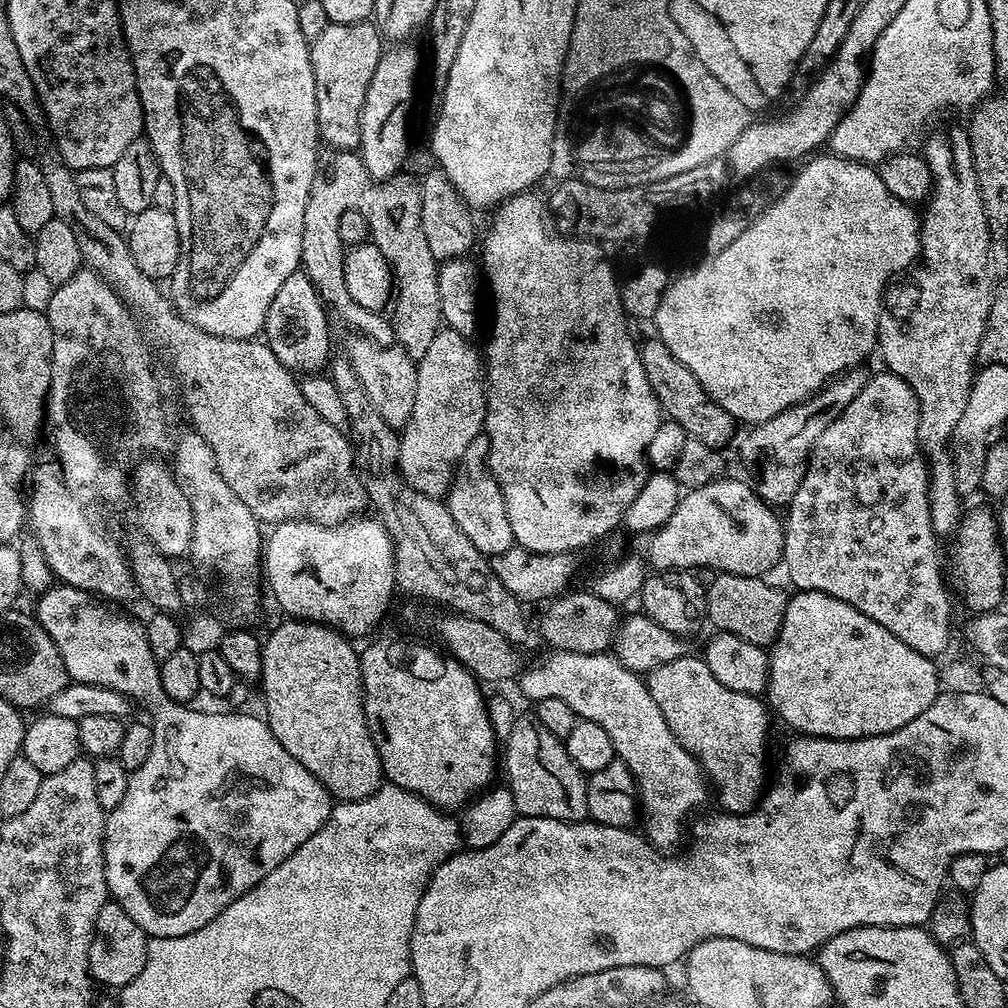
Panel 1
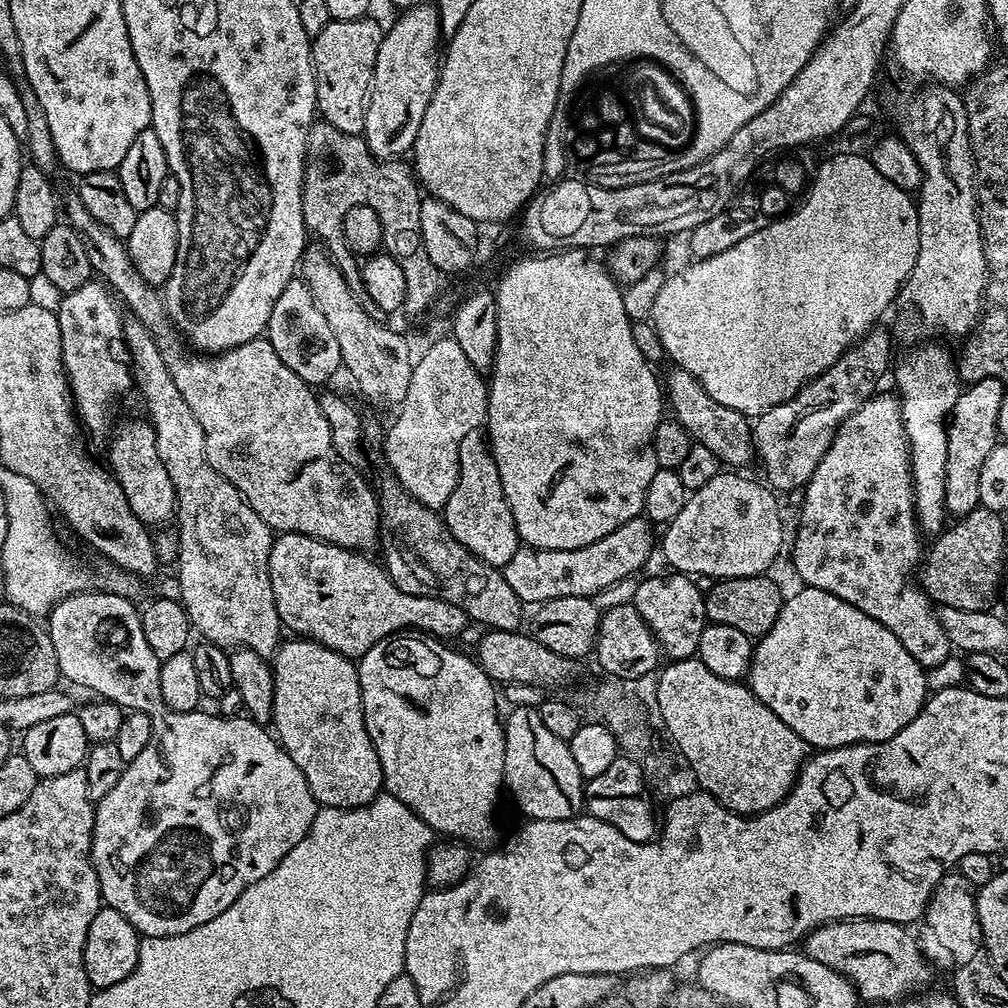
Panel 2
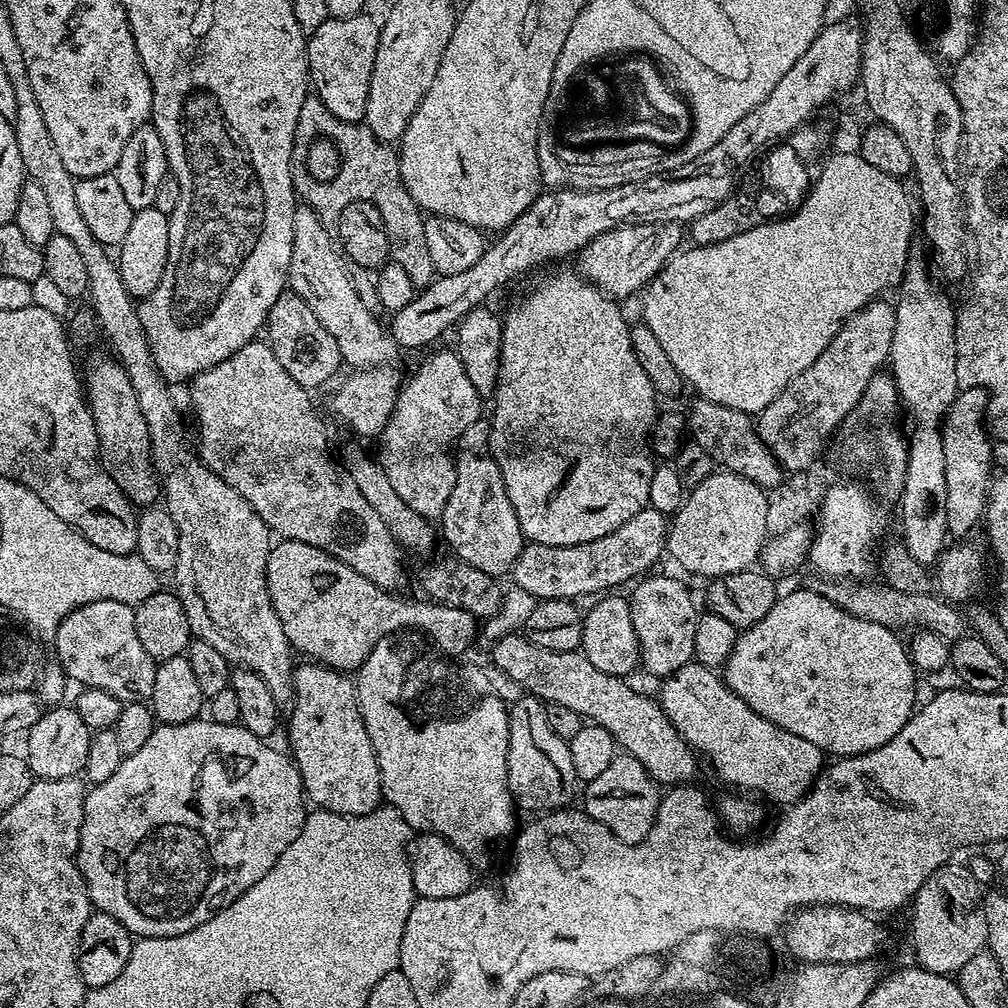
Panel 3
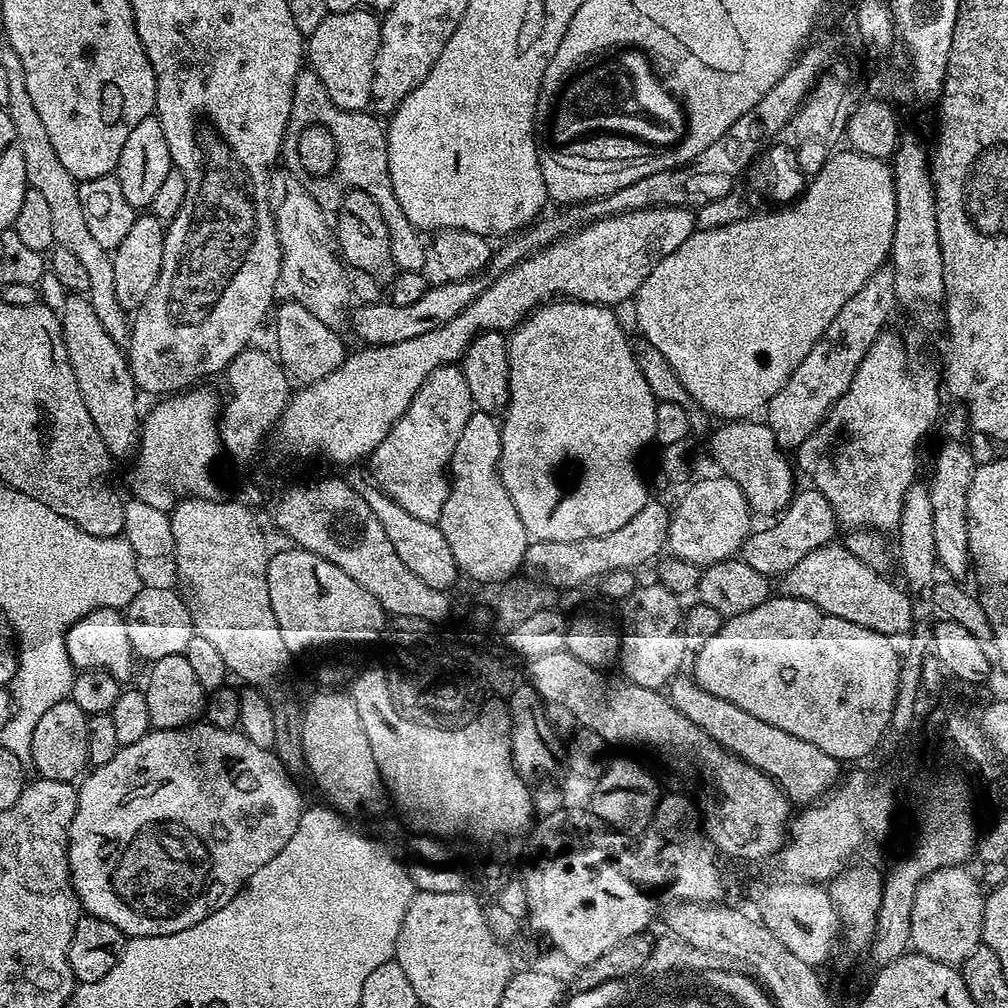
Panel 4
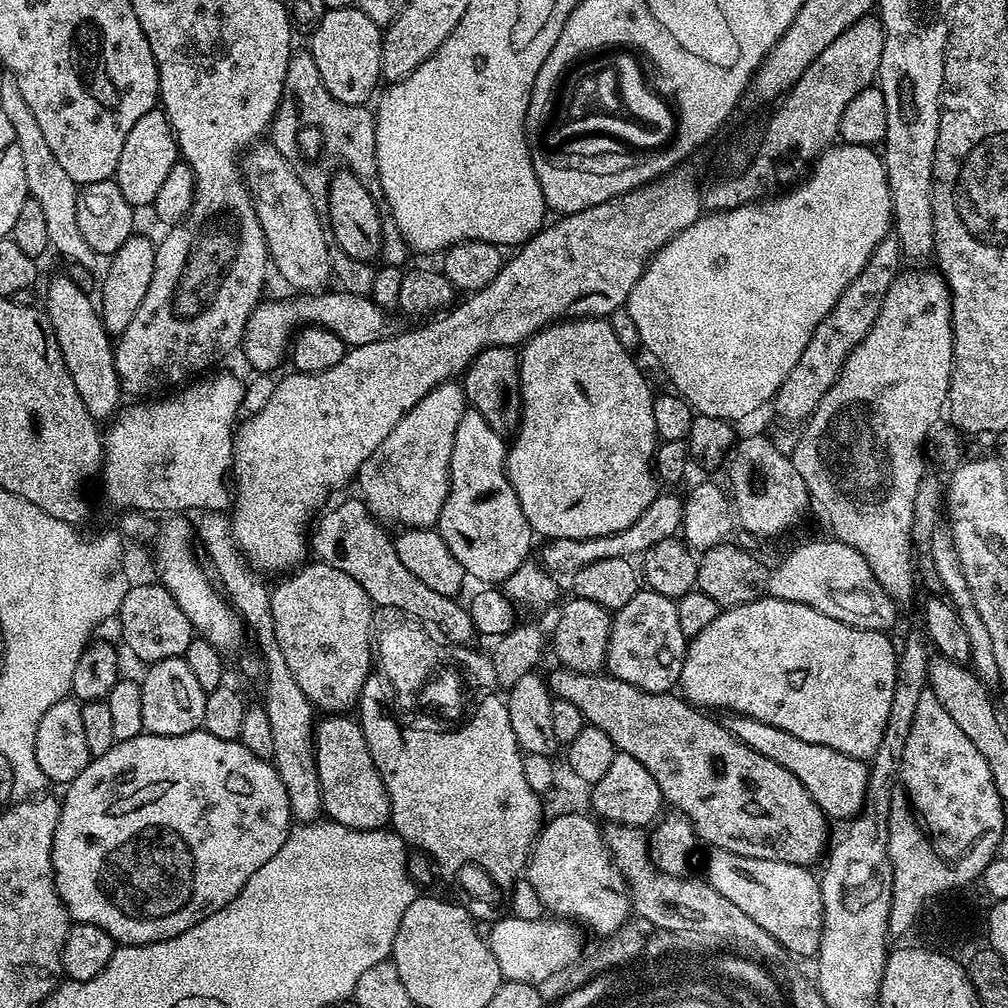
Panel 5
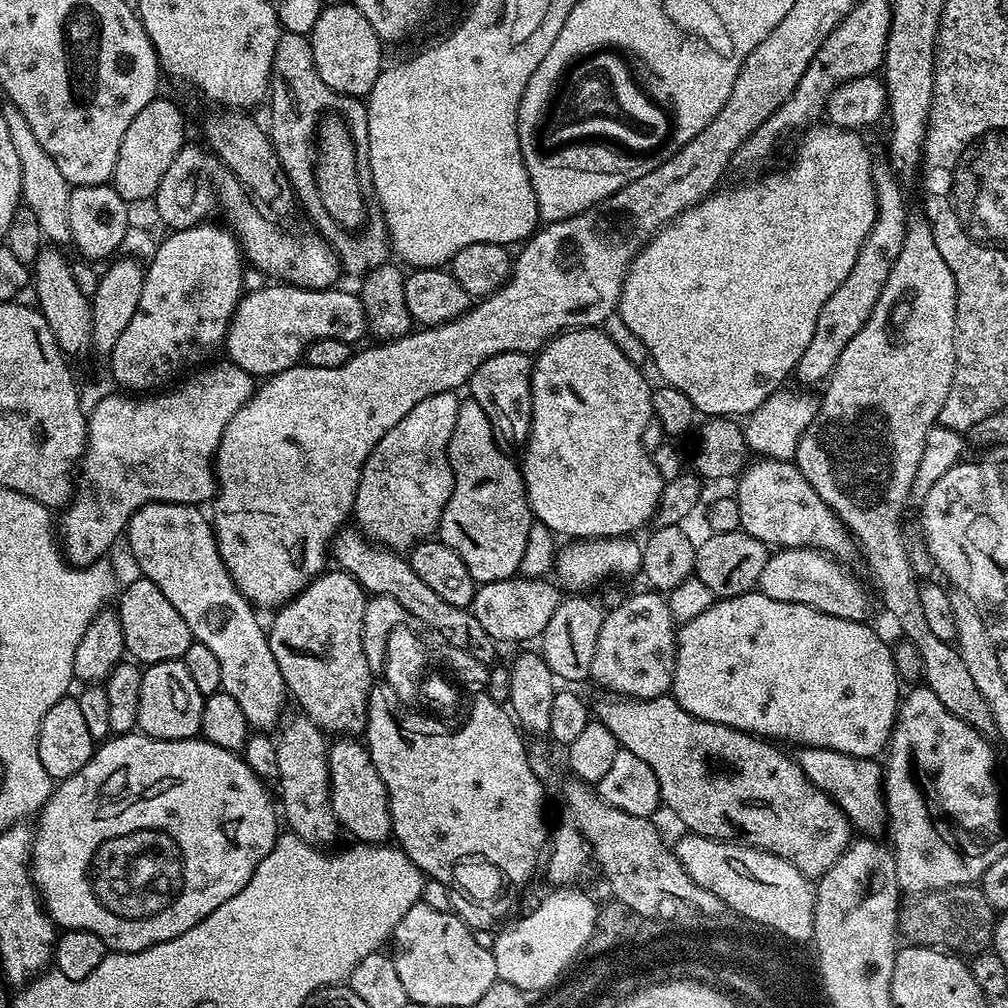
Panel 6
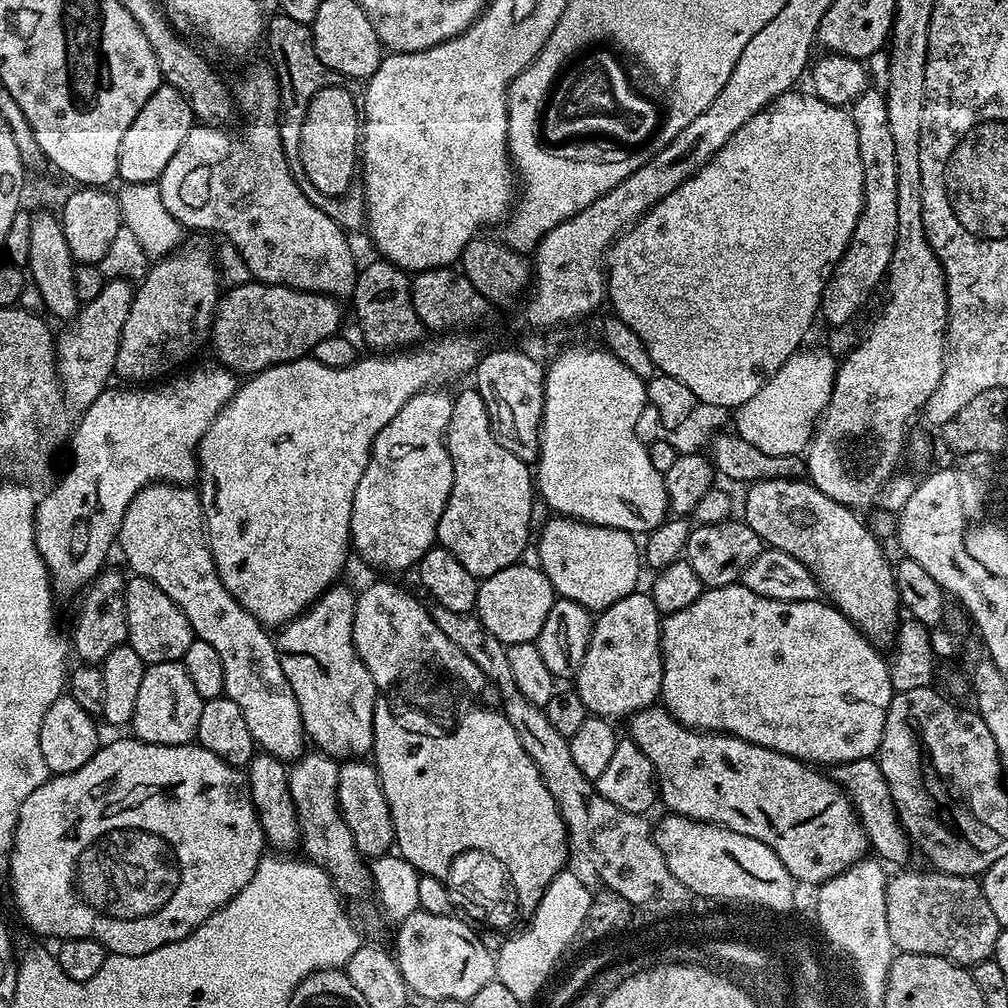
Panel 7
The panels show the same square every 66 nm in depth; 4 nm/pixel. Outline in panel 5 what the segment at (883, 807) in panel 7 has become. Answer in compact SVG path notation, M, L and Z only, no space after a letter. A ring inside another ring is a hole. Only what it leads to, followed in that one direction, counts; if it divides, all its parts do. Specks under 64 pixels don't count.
M733 715L729 720L732 721L727 721L726 726L742 743L778 762L778 766L786 766L786 770L798 778L825 816L833 821L848 822L863 812L869 772L865 761L830 750L830 746L818 746L818 742L802 742L802 738L786 734L786 730L778 730L778 726L766 726L766 722L758 722L749 716Z

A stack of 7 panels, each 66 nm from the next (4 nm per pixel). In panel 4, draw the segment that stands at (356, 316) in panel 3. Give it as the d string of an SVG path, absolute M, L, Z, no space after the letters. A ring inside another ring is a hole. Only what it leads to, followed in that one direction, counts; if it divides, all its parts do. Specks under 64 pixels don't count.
M285 175L283 179L280 189L274 192L276 233L280 243L279 287L287 299L306 306L318 322L326 322L326 326L337 330L343 329L349 311L348 280L344 277L346 268L338 255L330 217L296 177Z

